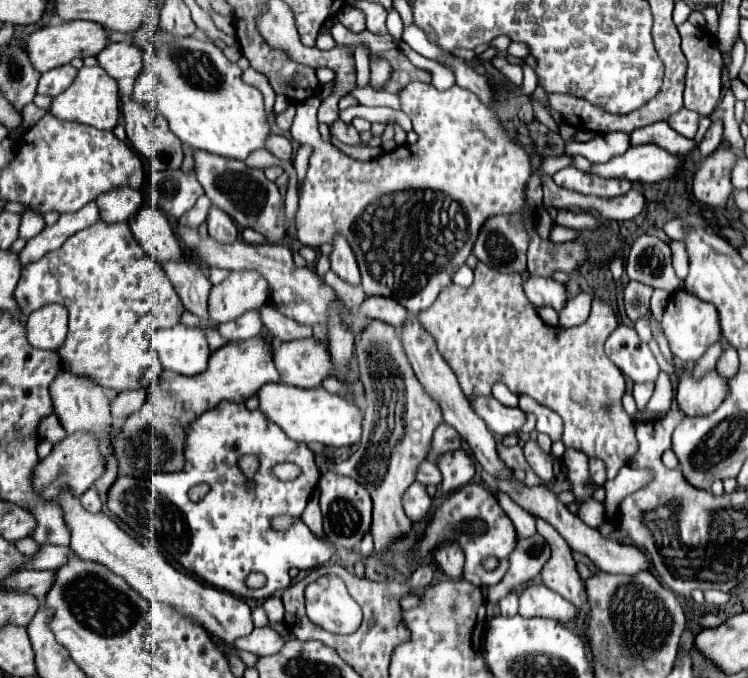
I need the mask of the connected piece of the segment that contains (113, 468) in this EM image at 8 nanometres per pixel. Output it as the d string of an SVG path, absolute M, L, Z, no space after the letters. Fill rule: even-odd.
M111 459L111 461L107 461L107 471L105 471L97 481L95 481L97 491L99 491L101 495L105 495L107 489L111 487L111 483L115 481L115 477L117 477L117 461Z

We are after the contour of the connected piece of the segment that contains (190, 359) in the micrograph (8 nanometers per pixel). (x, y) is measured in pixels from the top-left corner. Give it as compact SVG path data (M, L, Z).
M181 323L169 329L159 329L151 345L157 349L165 371L189 377L205 371L211 353L205 333L197 327L185 327Z

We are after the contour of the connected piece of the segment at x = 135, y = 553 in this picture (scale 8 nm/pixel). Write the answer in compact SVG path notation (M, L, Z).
M61 487L59 493L59 505L63 509L65 525L71 533L71 549L81 555L81 559L91 559L97 563L107 565L113 573L121 575L137 593L141 593L149 601L165 601L177 607L181 613L191 615L197 623L201 623L209 633L225 639L227 643L233 643L237 637L243 637L253 631L251 621L251 607L237 595L231 595L227 591L215 589L211 585L201 583L187 571L175 569L165 561L165 557L151 547L145 547L143 543L129 537L113 519L109 519L105 513L89 513L81 507L79 497L69 491L69 487Z

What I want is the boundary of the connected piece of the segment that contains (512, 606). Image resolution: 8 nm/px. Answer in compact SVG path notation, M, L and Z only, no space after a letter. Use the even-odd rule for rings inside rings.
M511 591L509 595L505 595L505 597L499 601L499 607L501 607L501 615L503 615L503 617L513 617L513 615L517 615L517 609L519 609L519 595L517 595L517 591Z

